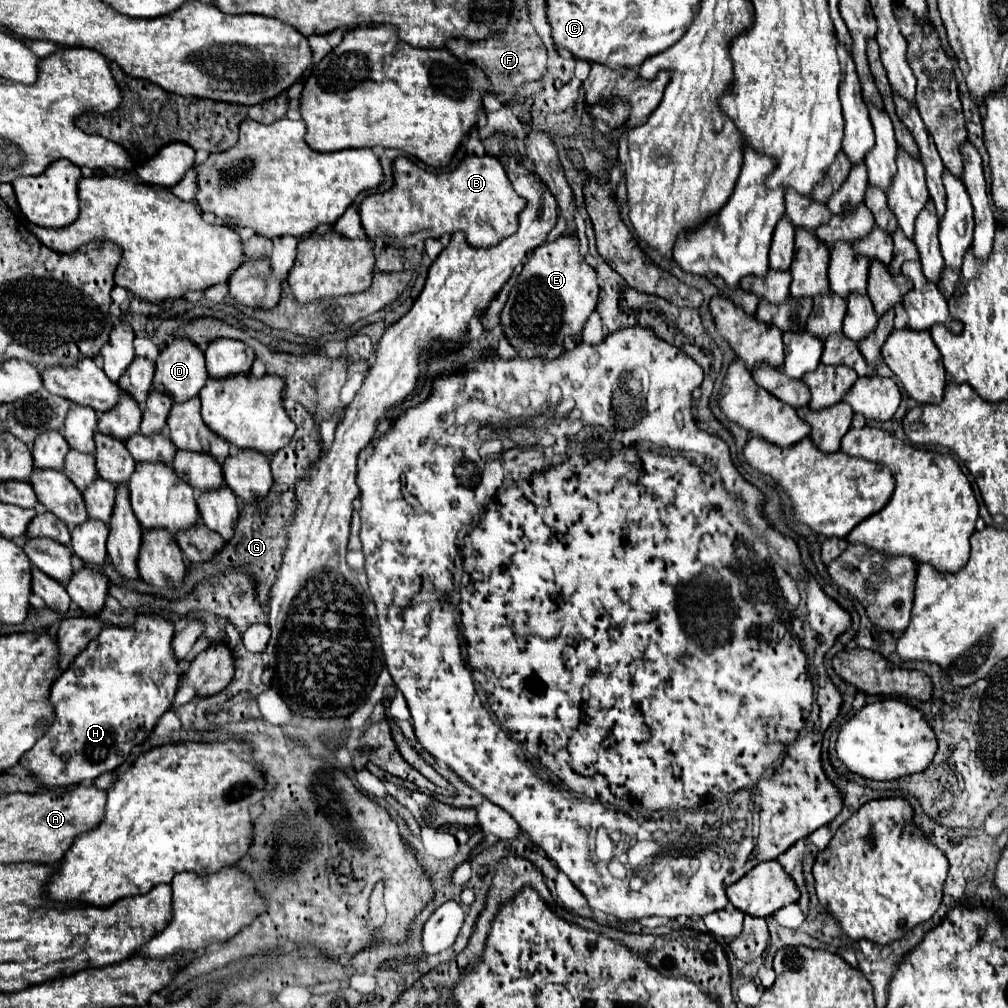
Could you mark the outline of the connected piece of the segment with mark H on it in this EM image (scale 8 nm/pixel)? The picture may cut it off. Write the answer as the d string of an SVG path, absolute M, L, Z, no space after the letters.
M138 614L132 626L106 626L96 640L92 640L84 652L80 652L72 664L54 682L50 700L56 708L56 718L50 726L44 726L44 736L28 750L20 764L38 776L38 782L56 788L66 784L92 782L100 774L116 770L126 762L130 750L144 742L154 730L162 714L172 706L180 670L178 658L172 650L174 624L158 614Z

